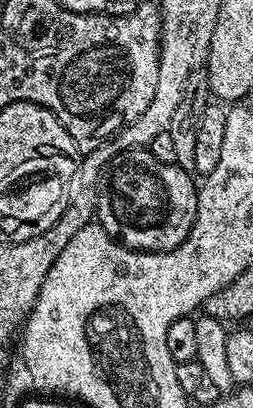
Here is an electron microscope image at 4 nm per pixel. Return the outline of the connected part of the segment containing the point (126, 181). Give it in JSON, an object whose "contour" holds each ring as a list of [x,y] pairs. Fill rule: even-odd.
{"contour":[[[149,147],[133,148],[120,154],[102,174],[102,183],[98,185],[97,223],[113,240],[125,248],[134,248],[138,252],[167,252],[176,250],[188,238],[198,213],[198,189],[195,177],[187,169],[177,164],[158,162]]]}

